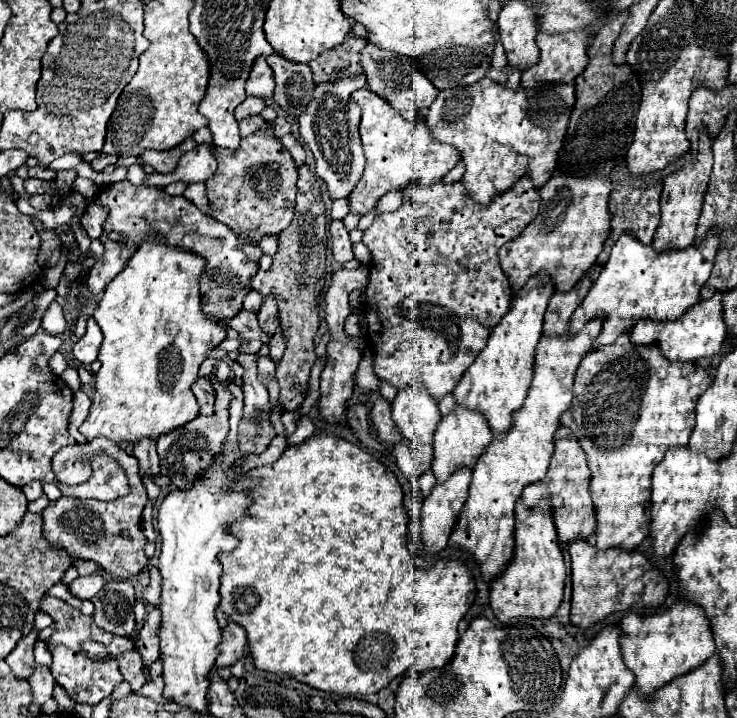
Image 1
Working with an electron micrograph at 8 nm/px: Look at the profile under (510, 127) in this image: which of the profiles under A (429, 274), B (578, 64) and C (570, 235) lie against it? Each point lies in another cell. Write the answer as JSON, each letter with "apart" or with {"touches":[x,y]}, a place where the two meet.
{"A":{"touches":[499,195]},"B":{"touches":[545,84]},"C":{"touches":[548,180]}}

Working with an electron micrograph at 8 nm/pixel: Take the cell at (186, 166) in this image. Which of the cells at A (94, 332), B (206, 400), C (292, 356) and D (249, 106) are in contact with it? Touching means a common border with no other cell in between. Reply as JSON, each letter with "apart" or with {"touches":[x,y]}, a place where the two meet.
{"A":"apart","B":"apart","C":"apart","D":"apart"}

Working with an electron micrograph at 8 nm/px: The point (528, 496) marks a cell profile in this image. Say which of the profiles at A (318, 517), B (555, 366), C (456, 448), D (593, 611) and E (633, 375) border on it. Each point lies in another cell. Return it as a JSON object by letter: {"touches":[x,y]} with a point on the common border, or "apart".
{"A":"apart","B":{"touches":[548,465]},"C":"apart","D":{"touches":[580,539]},"E":{"touches":[589,475]}}

